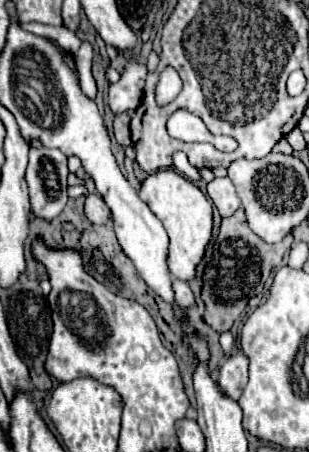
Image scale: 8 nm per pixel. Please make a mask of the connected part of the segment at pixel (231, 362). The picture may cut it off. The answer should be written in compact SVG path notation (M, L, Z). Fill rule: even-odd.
M242 350L224 360L218 382L228 396L234 396L234 400L240 398L242 388L248 382L248 356Z

